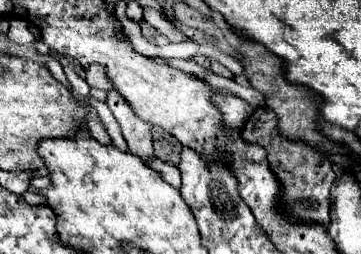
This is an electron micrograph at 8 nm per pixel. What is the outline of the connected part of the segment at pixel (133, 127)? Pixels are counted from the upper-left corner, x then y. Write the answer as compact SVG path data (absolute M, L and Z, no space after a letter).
M108 91L108 107L112 109L114 117L120 123L122 135L130 147L130 153L134 153L136 157L140 157L144 163L148 157L154 155L154 147L152 147L152 135L150 129L152 125L142 121L126 103L124 99L118 97L116 91Z

